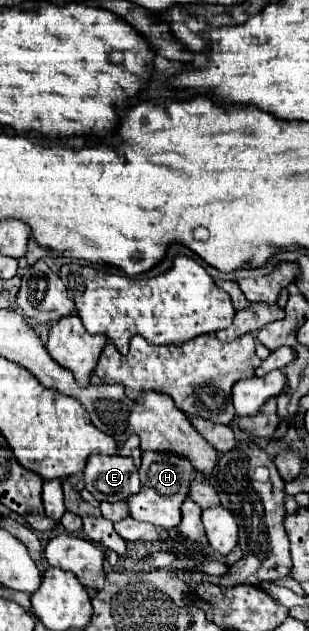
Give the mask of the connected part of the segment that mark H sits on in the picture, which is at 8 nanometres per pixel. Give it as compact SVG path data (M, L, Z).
M144 451L142 453L142 465L138 469L140 473L140 483L142 489L138 495L132 495L128 499L130 503L130 515L138 521L148 521L154 523L162 529L174 529L180 525L180 507L184 503L184 499L188 497L188 489L190 489L190 479L188 477L196 477L196 469L192 467L192 463L172 451Z

